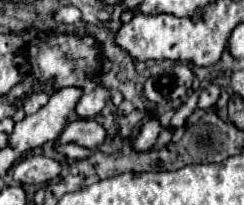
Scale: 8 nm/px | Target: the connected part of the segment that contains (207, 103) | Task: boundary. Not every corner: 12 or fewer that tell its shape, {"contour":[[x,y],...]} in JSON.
{"contour":[[209,85],[199,95],[199,109],[209,109],[219,99],[219,87]]}

